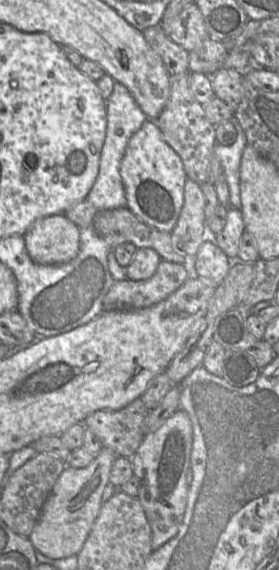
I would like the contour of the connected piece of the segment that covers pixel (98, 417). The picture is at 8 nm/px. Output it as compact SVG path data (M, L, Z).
M137 397L119 410L95 411L83 424L99 438L103 448L131 458L144 439L143 423L149 411L141 397Z

